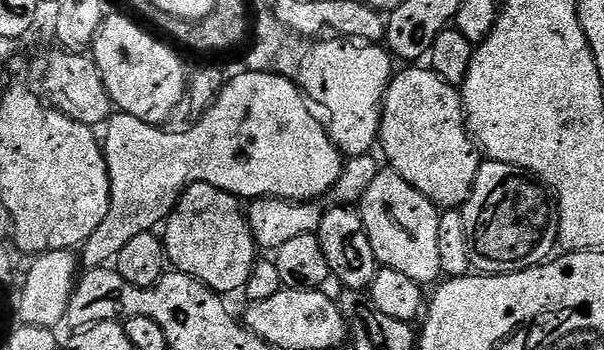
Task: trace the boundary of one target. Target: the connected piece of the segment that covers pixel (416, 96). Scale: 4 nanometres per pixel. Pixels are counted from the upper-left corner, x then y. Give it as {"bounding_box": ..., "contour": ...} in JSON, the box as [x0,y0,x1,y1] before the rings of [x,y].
{"bounding_box":[380,65,480,209],"contour":[[[410,65],[407,71],[399,70],[397,74],[391,78],[390,87],[386,91],[386,99],[382,103],[382,129],[380,132],[380,151],[386,154],[389,170],[396,172],[400,177],[404,177],[404,181],[408,181],[408,185],[412,185],[420,193],[424,193],[424,197],[428,197],[434,202],[435,207],[439,209],[458,209],[463,203],[468,202],[470,194],[474,192],[474,182],[476,181],[476,173],[480,162],[480,151],[476,146],[466,125],[466,110],[462,107],[462,97],[459,88],[448,85],[438,74],[427,69],[422,65]]]}

